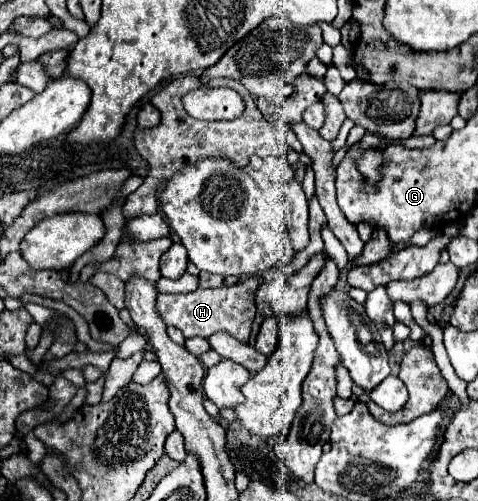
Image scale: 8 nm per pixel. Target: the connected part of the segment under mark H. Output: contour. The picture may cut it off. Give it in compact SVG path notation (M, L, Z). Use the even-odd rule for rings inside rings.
M251 275L235 285L217 287L217 289L195 289L185 295L167 295L161 293L157 297L157 311L165 325L173 325L181 329L181 333L189 337L211 337L213 333L229 333L241 343L249 343L251 323L255 317L255 291L263 283L261 275Z

